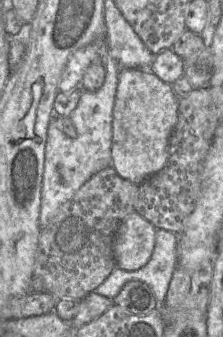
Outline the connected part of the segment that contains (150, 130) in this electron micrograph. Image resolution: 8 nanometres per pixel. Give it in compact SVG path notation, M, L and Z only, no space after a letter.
M150 68L120 70L113 109L111 166L122 178L140 185L165 166L178 106L179 98L172 85L158 78Z

